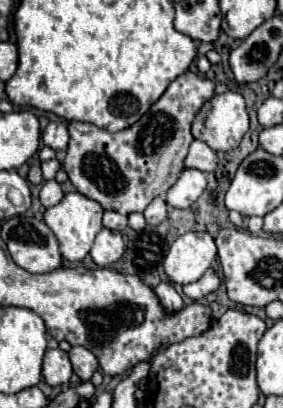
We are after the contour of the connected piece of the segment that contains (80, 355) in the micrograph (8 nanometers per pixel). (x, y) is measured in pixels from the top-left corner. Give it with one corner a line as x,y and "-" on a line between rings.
72,346
70,352
70,362
72,362
72,368
74,368
74,374
80,378
80,380
90,380
92,374
96,372
98,368
98,360
96,356
88,350
88,348
82,348
82,346

